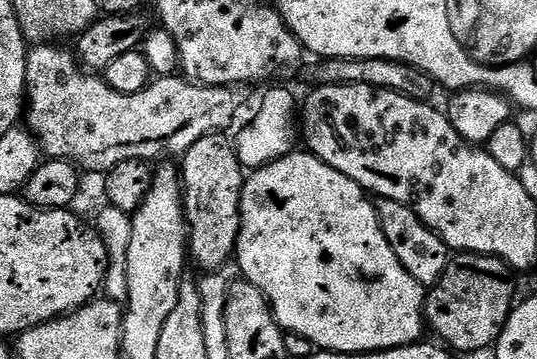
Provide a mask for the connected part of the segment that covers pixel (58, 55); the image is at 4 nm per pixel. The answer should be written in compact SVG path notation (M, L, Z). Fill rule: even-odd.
M42 44L36 45L34 48L28 49L27 52L27 88L25 91L25 126L31 131L36 142L39 144L40 151L48 159L60 158L66 162L74 162L80 171L100 170L106 172L113 169L117 164L121 164L125 160L156 160L155 158L163 158L159 160L171 160L176 156L186 154L189 148L193 148L193 144L197 144L197 140L201 140L210 134L217 134L228 129L230 122L233 120L235 109L238 108L241 98L235 95L236 91L230 86L201 86L198 82L192 82L182 76L159 76L151 81L148 86L141 92L136 94L122 94L113 88L109 88L109 84L102 76L96 76L94 73L88 72L81 68L77 61L76 55L71 54L67 50L58 50L58 45Z

